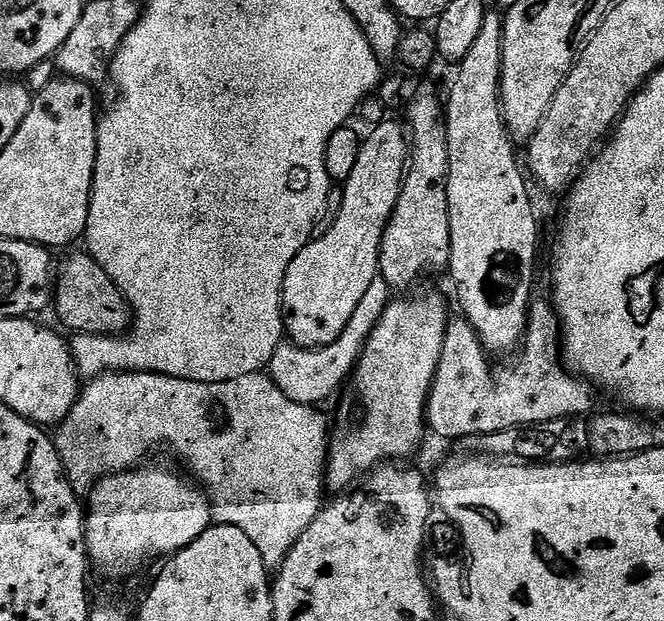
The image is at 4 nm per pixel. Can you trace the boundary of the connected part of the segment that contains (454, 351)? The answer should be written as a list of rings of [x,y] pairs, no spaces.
[[[537,299],[528,313],[528,330],[522,347],[515,353],[516,361],[492,369],[488,365],[489,353],[484,351],[470,322],[463,318],[449,319],[438,370],[428,395],[427,427],[444,440],[464,442],[470,436],[485,436],[507,428],[587,417],[593,411],[594,388],[562,363],[562,348],[558,343],[561,336],[560,318],[551,303]]]

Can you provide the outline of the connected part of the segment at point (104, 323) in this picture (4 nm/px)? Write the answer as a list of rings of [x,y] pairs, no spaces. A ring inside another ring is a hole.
[[[80,252],[66,257],[61,264],[59,261],[55,269],[54,309],[57,318],[66,327],[73,328],[76,334],[111,337],[123,333],[133,319],[127,300],[104,267],[93,256]]]

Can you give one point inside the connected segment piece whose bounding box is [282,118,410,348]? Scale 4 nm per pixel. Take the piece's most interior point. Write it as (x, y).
(329, 277)

